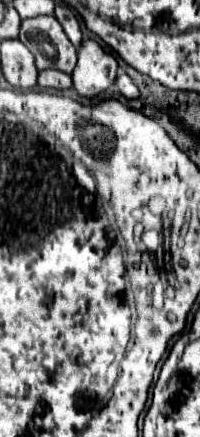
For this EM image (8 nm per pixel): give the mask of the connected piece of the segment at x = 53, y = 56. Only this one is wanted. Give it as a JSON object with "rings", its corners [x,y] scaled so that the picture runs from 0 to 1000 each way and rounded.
{"rings":[[[170,37],[110,46],[90,87],[170,124],[190,160],[280,156],[360,169],[380,151],[380,110],[330,87],[270,37]]]}

